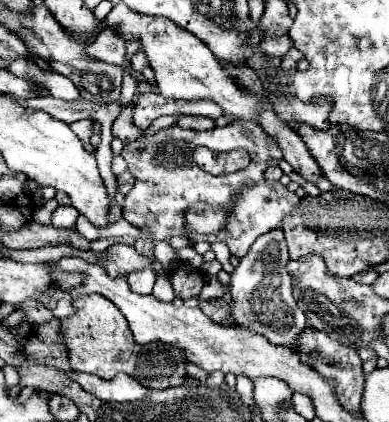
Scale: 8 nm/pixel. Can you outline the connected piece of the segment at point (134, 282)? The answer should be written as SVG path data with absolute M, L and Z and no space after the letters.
M150 267L142 269L142 271L132 271L126 275L128 285L132 287L132 291L140 293L140 295L150 295L152 293L152 285L156 281L156 275Z

